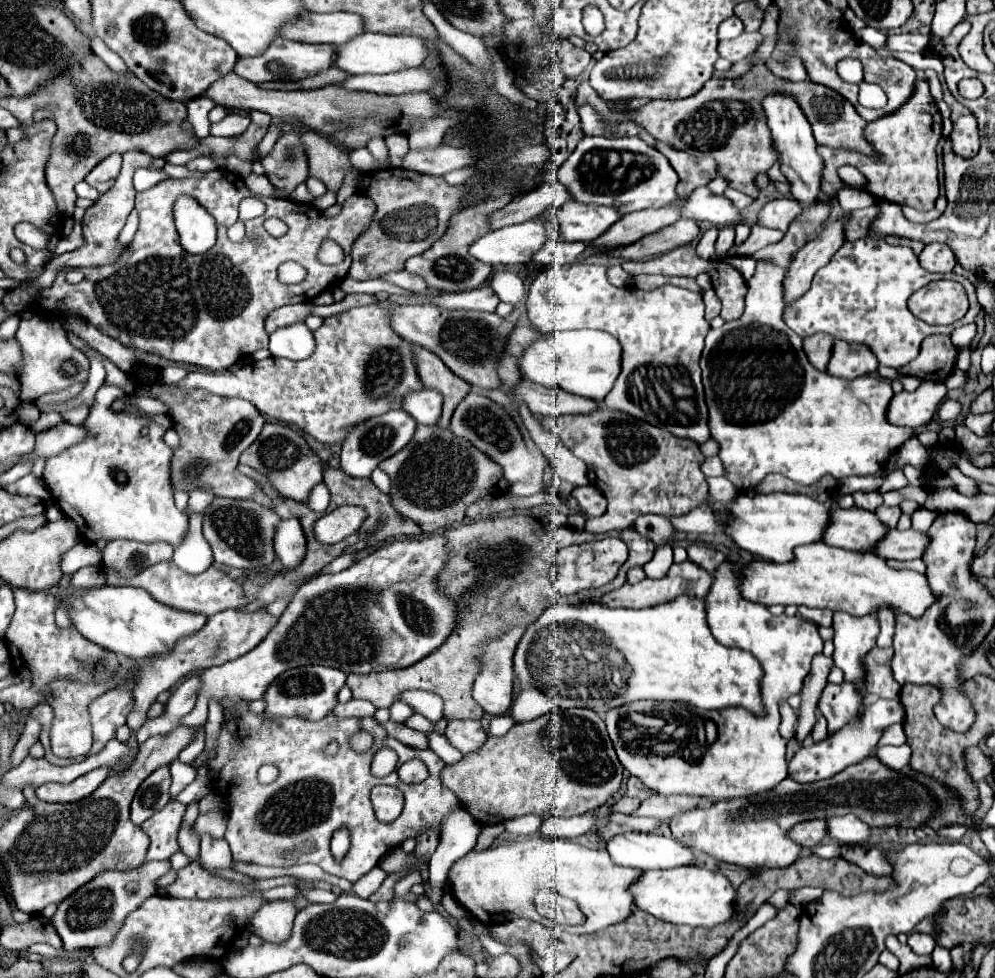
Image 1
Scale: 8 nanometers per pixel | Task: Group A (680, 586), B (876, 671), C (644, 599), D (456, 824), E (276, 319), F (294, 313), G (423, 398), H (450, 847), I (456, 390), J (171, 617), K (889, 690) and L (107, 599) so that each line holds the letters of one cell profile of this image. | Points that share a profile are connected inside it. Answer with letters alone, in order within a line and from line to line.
A C
B K
D H
E F
G
I
J L

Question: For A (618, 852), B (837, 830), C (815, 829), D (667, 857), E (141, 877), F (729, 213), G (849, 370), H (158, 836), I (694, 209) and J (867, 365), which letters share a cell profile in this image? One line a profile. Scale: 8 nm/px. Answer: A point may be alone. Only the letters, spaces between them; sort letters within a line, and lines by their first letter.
A D
B
C
E
F I
G J
H

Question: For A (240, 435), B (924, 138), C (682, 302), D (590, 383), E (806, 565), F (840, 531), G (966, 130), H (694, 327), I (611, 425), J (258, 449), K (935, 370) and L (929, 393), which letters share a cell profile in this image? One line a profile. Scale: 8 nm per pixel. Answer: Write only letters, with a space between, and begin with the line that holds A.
A
B
C H
D
E
F
G
I
J
K
L

